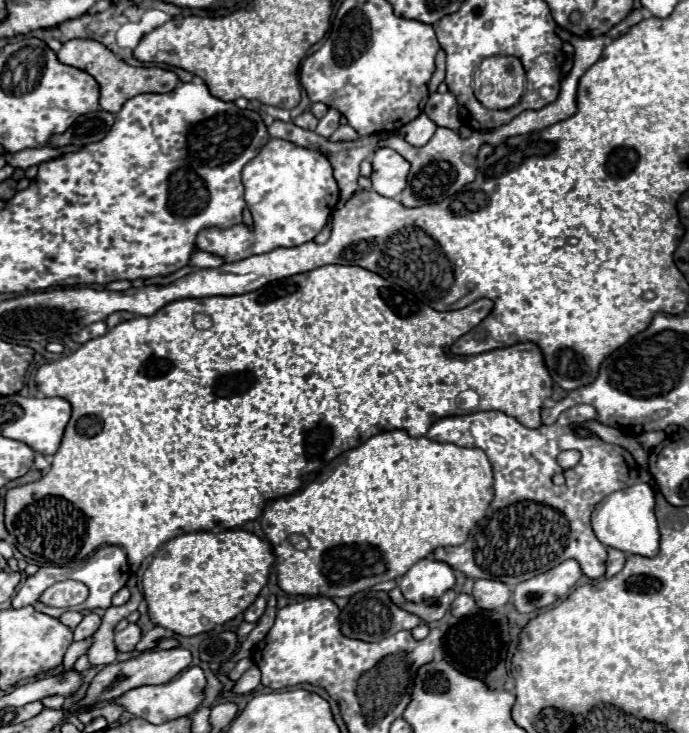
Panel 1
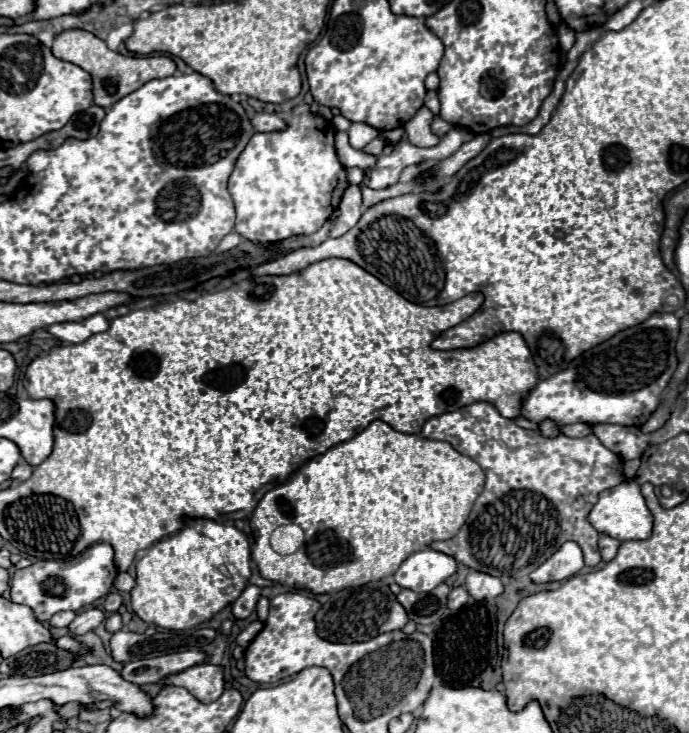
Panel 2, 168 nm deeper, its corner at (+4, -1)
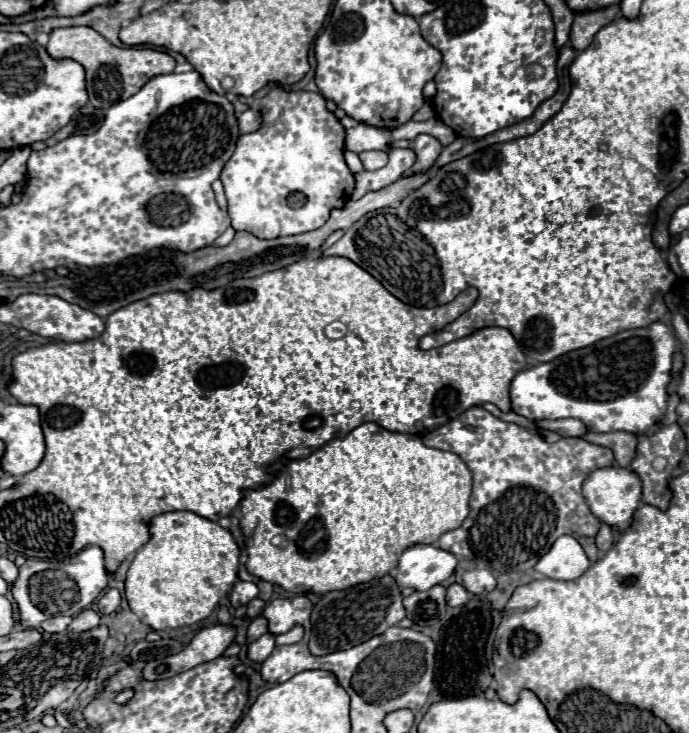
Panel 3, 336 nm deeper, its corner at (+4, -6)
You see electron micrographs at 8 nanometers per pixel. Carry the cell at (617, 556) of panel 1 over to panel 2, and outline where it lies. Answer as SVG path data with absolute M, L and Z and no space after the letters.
M600 534L598 548L600 548L600 554L602 554L602 560L604 560L604 562L610 562L610 560L616 556L618 546L620 546L620 540L610 538L610 536L606 536L606 534Z

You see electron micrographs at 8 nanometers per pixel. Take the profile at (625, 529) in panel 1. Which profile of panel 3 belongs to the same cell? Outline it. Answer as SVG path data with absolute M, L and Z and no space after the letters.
M604 467L596 469L588 475L584 481L584 497L592 509L592 513L606 525L610 525L614 531L626 531L634 523L634 513L640 507L640 497L642 497L642 487L640 479L632 469L622 469L622 467Z

